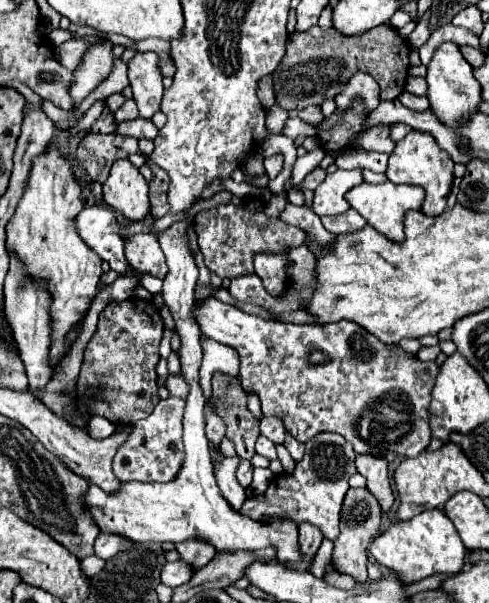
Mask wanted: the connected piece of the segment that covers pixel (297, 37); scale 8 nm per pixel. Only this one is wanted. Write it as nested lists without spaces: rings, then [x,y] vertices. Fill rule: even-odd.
[[[388,24],[372,28],[372,32],[362,36],[342,36],[340,32],[334,32],[334,28],[322,30],[320,26],[300,34],[290,34],[290,40],[286,42],[286,56],[278,66],[278,72],[272,74],[276,104],[284,110],[302,110],[312,104],[322,104],[342,90],[352,72],[360,70],[376,78],[382,90],[382,100],[394,100],[404,90],[408,76],[408,52],[410,44]]]

